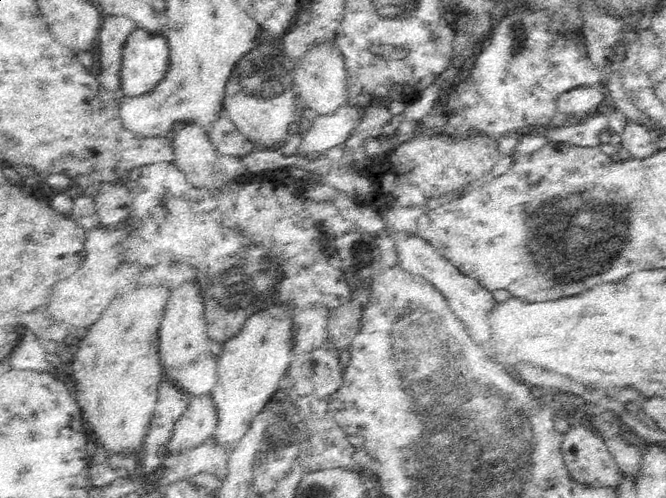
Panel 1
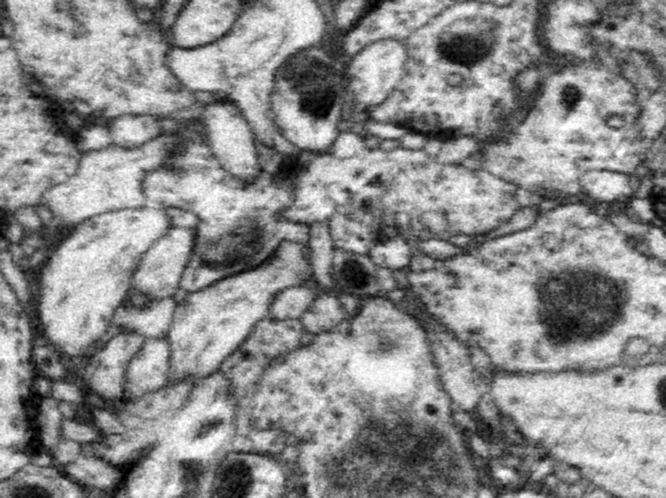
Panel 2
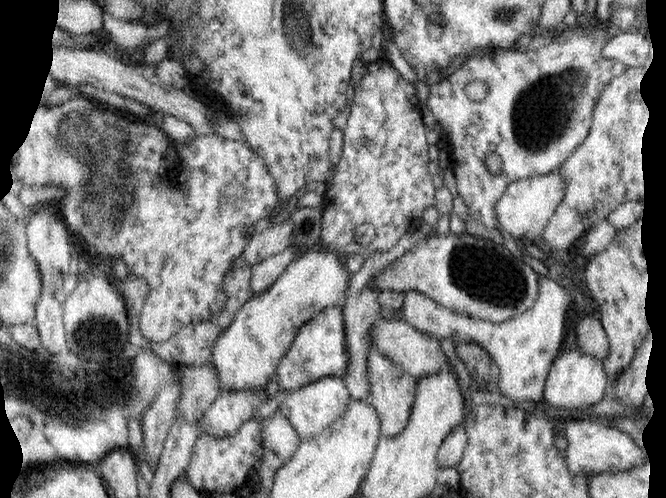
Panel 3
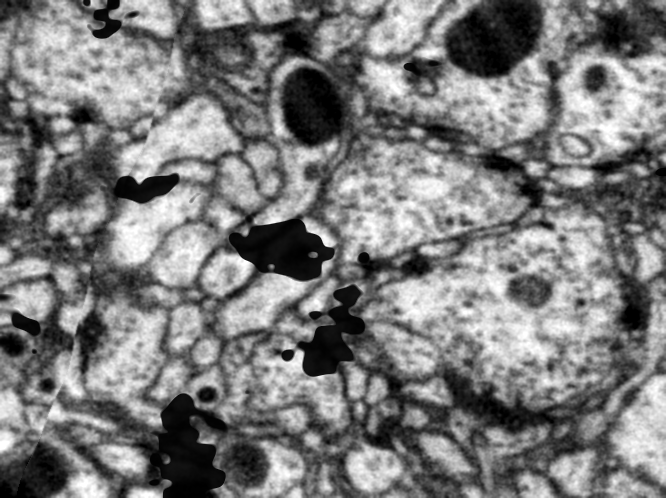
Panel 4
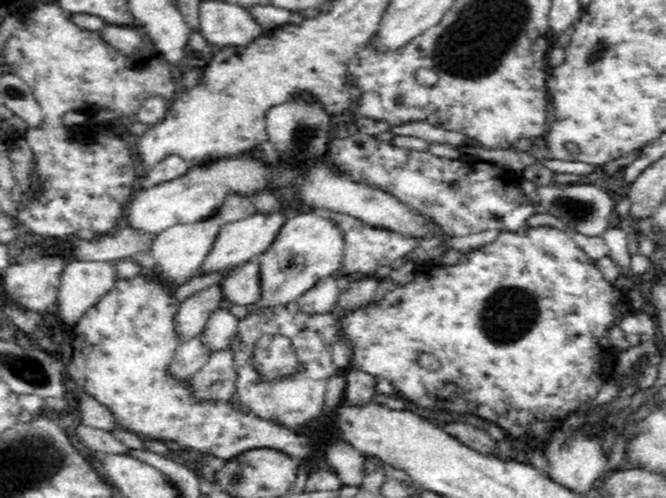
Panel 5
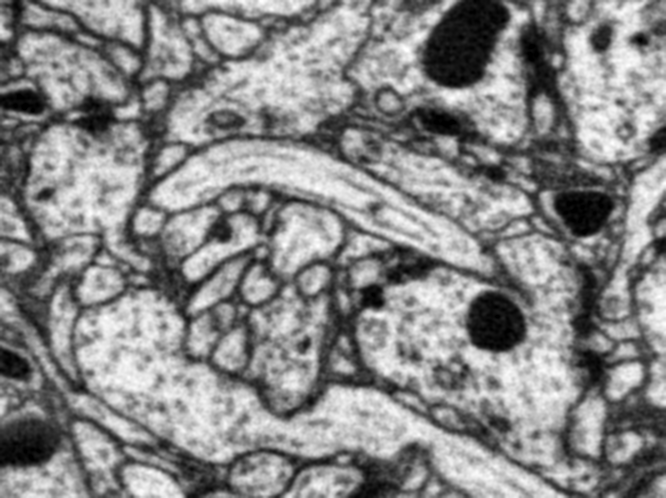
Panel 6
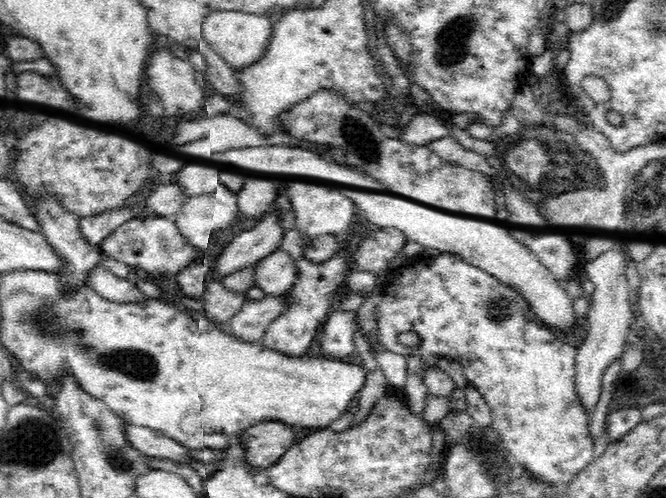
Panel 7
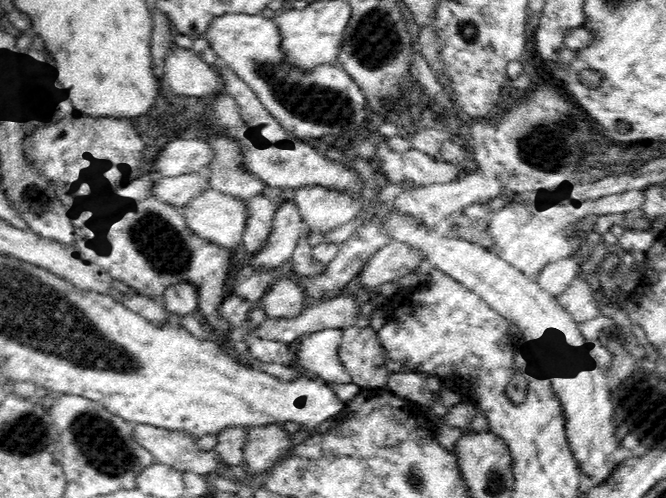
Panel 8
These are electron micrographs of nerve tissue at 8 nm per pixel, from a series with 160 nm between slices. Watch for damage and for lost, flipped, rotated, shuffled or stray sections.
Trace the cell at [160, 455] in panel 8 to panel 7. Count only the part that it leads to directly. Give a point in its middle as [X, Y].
[156, 444]

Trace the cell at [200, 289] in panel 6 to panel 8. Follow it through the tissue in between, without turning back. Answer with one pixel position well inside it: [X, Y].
[288, 227]

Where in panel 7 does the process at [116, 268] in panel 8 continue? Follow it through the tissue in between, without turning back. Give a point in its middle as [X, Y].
[152, 243]

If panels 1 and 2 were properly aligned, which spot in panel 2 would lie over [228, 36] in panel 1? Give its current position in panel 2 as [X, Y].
[298, 20]

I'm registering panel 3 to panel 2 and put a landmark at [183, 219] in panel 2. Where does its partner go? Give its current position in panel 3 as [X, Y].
[352, 400]

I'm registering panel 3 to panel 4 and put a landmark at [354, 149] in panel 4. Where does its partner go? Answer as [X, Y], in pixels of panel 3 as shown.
[427, 228]

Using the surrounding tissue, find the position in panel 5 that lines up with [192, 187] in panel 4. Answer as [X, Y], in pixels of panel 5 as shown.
[188, 193]

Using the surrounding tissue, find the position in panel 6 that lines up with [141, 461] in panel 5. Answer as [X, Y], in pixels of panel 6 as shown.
[138, 459]

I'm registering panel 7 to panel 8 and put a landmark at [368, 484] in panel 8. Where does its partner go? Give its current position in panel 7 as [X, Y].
[371, 466]

